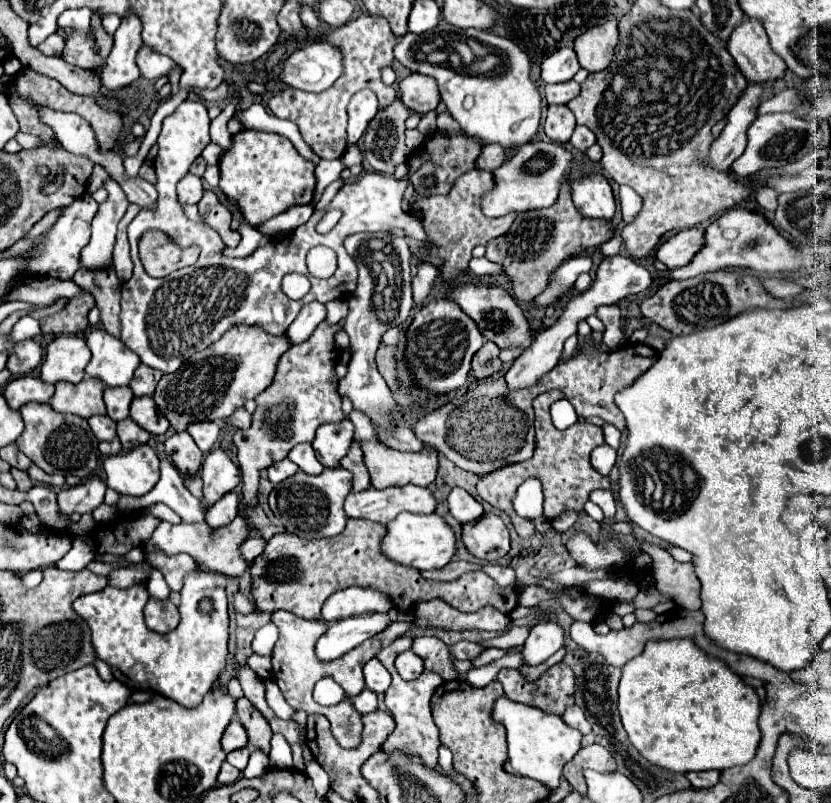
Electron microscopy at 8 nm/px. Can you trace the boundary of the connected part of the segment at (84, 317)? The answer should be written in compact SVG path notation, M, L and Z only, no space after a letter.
M82 292L82 296L74 296L62 312L40 320L40 326L46 334L82 334L90 326L88 312L94 306L94 298Z

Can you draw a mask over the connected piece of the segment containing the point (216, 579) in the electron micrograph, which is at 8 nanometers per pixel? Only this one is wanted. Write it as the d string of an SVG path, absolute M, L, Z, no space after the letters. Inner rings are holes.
M194 572L194 576L186 576L184 588L182 588L182 600L180 600L180 624L168 632L168 634L156 634L150 632L144 624L143 609L150 595L145 586L134 585L126 590L110 588L106 586L100 592L92 592L86 596L80 596L74 600L72 608L74 612L88 624L92 632L92 648L96 652L96 658L106 662L112 668L112 674L118 682L128 686L130 690L148 690L162 694L174 702L178 702L184 708L196 708L200 706L202 698L212 690L212 686L218 682L222 672L226 670L226 658L228 658L228 608L226 608L226 576L212 574L212 572ZM208 596L214 600L214 610L208 616L202 616L198 612L198 602Z

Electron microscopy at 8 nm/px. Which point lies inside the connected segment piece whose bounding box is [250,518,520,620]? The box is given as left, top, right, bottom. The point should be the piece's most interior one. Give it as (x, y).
(295, 574)

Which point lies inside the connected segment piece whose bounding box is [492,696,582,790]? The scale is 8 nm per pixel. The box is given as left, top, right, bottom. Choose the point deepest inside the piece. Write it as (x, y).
(539, 743)

